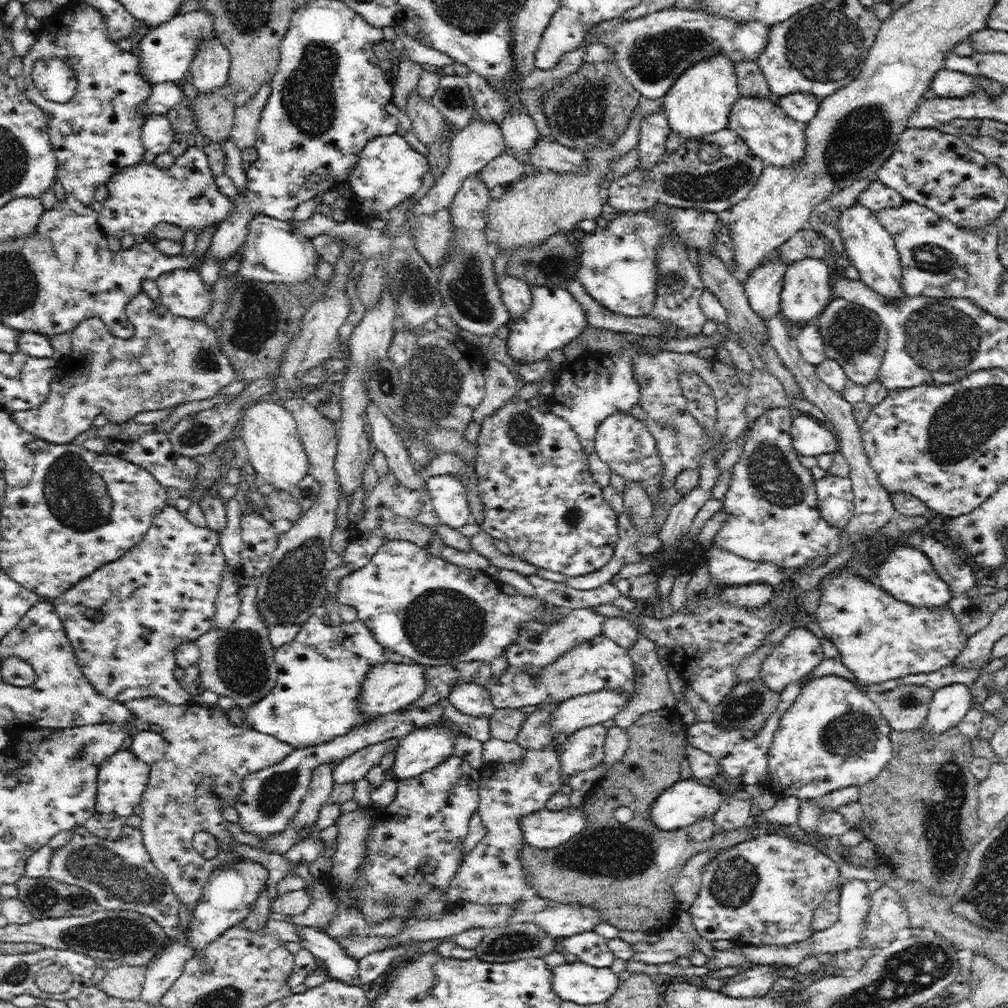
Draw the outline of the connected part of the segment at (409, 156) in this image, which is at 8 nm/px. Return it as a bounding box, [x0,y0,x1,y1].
[348,132,431,223]

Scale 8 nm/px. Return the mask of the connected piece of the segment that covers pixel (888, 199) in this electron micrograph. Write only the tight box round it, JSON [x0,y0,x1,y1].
[854,178,908,214]

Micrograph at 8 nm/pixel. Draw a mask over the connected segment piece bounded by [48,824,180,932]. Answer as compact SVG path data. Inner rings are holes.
M126 824L118 838L100 838L85 826L76 827L68 844L53 849L48 876L88 889L101 910L135 912L154 920L168 932L179 922L180 900L170 881L152 864L142 838L141 827Z

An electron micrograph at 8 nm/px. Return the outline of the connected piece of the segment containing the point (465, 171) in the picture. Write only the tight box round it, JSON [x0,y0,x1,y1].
[415,121,505,214]

